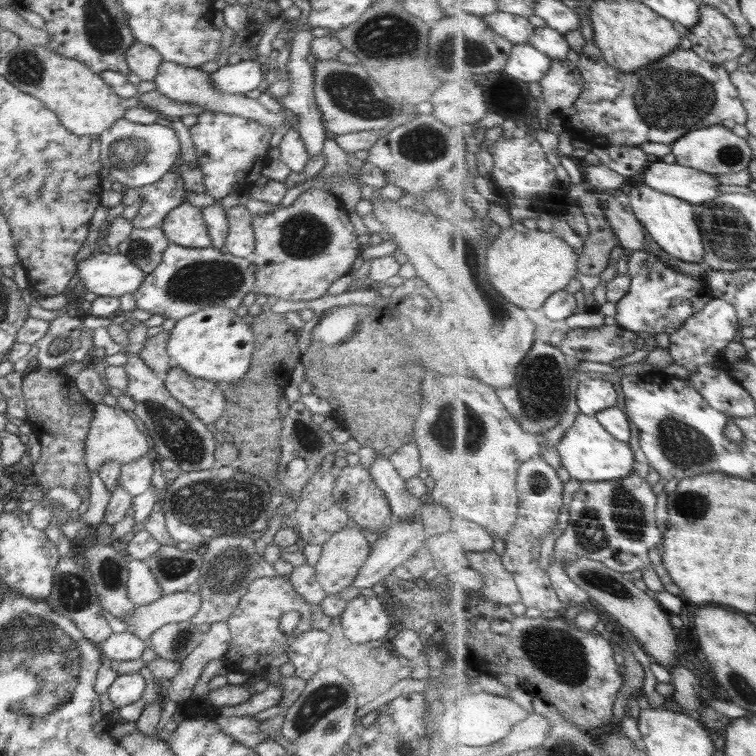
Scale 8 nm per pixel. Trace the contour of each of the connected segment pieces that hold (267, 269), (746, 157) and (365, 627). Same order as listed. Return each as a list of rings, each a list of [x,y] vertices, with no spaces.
[[[310,187],[287,208],[278,208],[271,214],[256,215],[251,227],[255,234],[255,249],[247,258],[256,265],[256,282],[252,292],[276,296],[282,300],[312,300],[327,294],[328,288],[344,274],[354,269],[366,254],[358,243],[358,234],[348,219],[348,211],[339,198],[324,188]]]
[[[716,125],[694,130],[682,139],[677,140],[673,153],[677,156],[680,164],[688,165],[692,168],[699,168],[701,171],[715,175],[734,174],[749,168],[755,152],[748,138],[738,136],[733,129],[724,125]]]
[[[359,595],[347,602],[339,615],[344,636],[350,642],[380,640],[388,634],[396,619],[384,611],[384,604],[378,597]]]

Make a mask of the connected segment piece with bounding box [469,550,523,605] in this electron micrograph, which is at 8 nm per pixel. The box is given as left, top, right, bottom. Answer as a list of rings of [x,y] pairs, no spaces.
[[[490,550],[487,552],[471,552],[471,567],[485,576],[482,593],[485,598],[506,605],[521,602],[523,592],[518,586],[516,577],[506,568],[503,557]]]

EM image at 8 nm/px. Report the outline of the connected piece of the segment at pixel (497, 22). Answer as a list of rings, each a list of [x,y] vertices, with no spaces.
[[[506,11],[486,15],[484,19],[496,32],[500,33],[500,36],[508,37],[517,45],[530,43],[532,35],[535,35],[538,28],[530,22],[528,16],[520,16]]]

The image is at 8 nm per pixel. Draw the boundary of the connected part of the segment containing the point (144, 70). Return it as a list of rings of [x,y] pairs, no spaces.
[[[134,41],[126,52],[126,64],[141,80],[153,80],[158,74],[160,64],[164,62],[160,53],[147,44]]]

